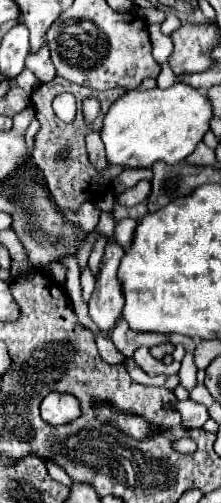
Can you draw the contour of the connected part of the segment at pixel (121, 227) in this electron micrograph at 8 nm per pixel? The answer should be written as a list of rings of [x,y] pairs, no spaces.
[[[123,218],[117,222],[115,226],[115,240],[121,244],[123,250],[127,250],[133,242],[133,236],[135,236],[135,228],[137,228],[137,222],[133,218]]]

